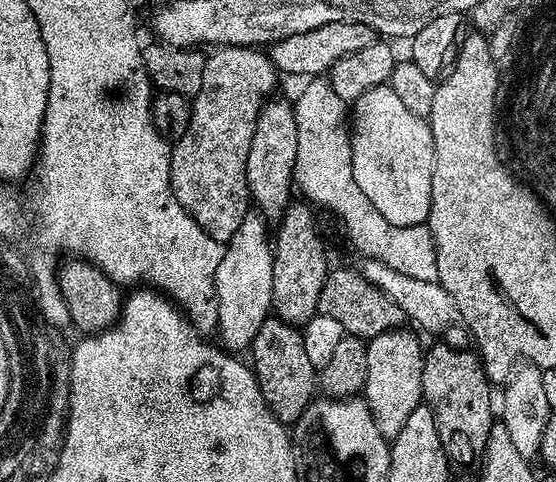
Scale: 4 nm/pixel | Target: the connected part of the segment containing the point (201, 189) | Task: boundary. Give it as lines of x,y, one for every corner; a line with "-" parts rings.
223,45
214,48
206,56
203,67
203,87
199,87
196,97
192,98
191,123
187,123
187,131
172,142
171,148
171,187
175,199
188,211
211,235
211,239
227,243
235,231
239,231
239,223
245,221
246,213
251,209
249,184
245,178
247,172
247,151
251,151
253,129
257,117
265,108
267,99
274,96
273,88
277,85
279,71
273,65
268,52
247,45

